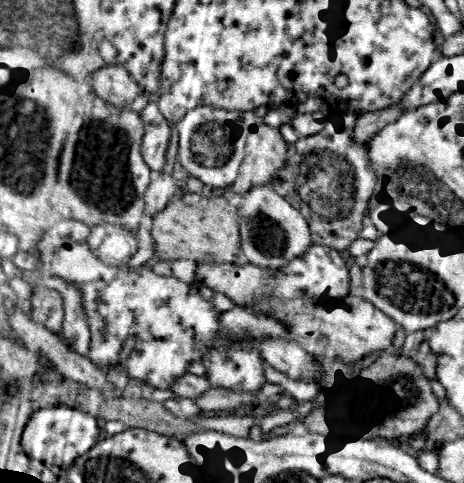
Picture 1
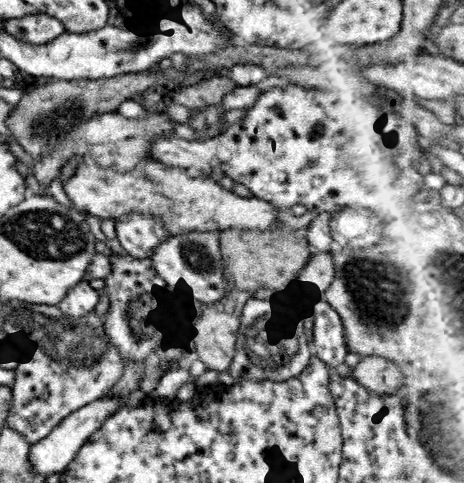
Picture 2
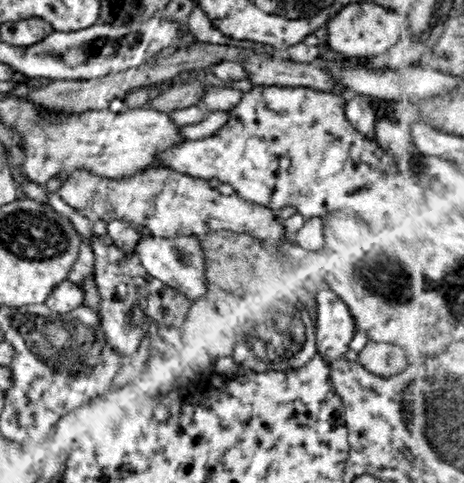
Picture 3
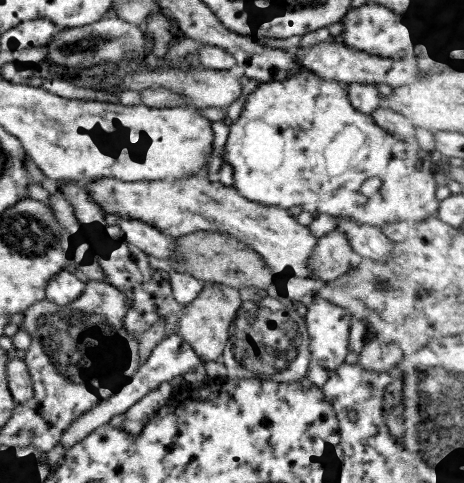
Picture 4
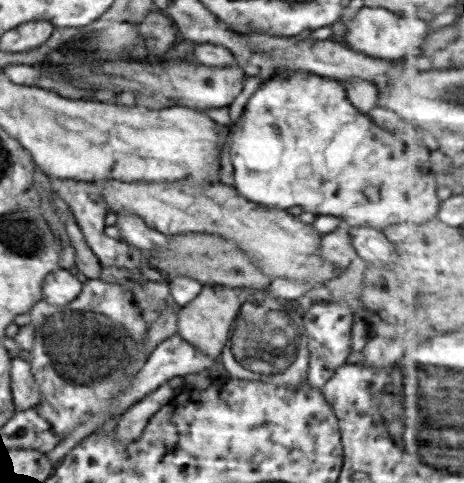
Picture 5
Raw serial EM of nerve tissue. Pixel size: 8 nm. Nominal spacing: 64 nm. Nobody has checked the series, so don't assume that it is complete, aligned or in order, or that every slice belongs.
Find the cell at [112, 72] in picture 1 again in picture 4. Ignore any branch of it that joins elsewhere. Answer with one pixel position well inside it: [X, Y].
[376, 358]

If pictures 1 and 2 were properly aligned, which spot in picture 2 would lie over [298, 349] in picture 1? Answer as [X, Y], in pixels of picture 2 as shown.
[150, 153]

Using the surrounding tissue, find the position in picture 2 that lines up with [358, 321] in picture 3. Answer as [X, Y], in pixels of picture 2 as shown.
[353, 332]

